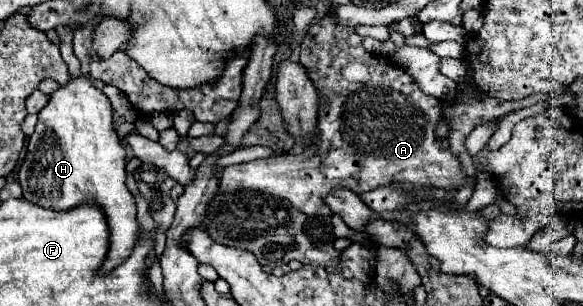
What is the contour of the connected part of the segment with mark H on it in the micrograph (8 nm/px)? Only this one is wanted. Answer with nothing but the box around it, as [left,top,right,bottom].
[19,75,137,273]

